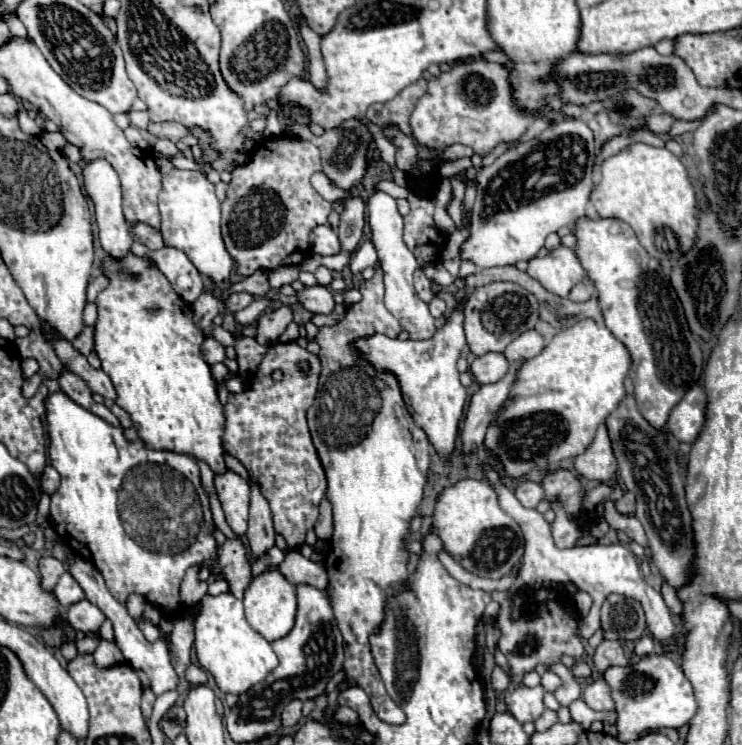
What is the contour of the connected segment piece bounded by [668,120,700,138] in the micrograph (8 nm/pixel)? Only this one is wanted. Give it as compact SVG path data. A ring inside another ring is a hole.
M678 120L678 122L670 128L668 136L676 138L676 136L680 136L680 134L684 134L684 132L692 132L696 126L700 126L700 122L680 122L680 120Z

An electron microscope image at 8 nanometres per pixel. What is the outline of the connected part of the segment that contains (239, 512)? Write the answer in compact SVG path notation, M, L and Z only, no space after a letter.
M228 470L226 474L216 476L216 490L226 514L226 522L238 536L244 536L248 530L250 484Z

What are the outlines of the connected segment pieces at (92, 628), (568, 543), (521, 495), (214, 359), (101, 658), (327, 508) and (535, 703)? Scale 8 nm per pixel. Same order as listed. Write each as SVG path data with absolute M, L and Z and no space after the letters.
M80 600L72 604L66 612L66 618L74 630L82 630L82 632L98 632L102 622L106 620L104 612L88 600Z
M552 502L552 510L556 512L556 520L552 522L552 538L558 548L572 548L580 538L580 528L572 524L572 520L564 514L558 502Z
M520 482L516 486L516 498L520 500L522 506L536 508L538 502L542 502L542 498L544 498L544 490L538 482Z
M206 338L202 342L202 358L212 366L212 364L218 364L226 358L224 354L224 346L220 342L216 342L214 338Z
M102 639L92 656L94 656L94 664L98 668L108 668L124 662L124 657L115 641L108 642L108 640Z
M326 498L320 502L320 518L314 526L314 532L320 540L328 540L332 536L332 506Z
M516 686L510 688L506 692L506 708L508 712L520 722L534 722L542 716L544 712L544 688L542 686L534 686L534 688L526 688L526 686Z

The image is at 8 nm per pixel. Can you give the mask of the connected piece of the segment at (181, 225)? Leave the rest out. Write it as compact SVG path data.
M158 158L156 164L164 174L162 190L158 196L164 244L182 250L190 258L190 262L200 270L200 274L206 274L212 282L220 284L228 280L234 270L234 260L222 242L220 202L214 194L214 186L208 182L208 178L202 172L178 170L172 166L170 160L164 158Z

